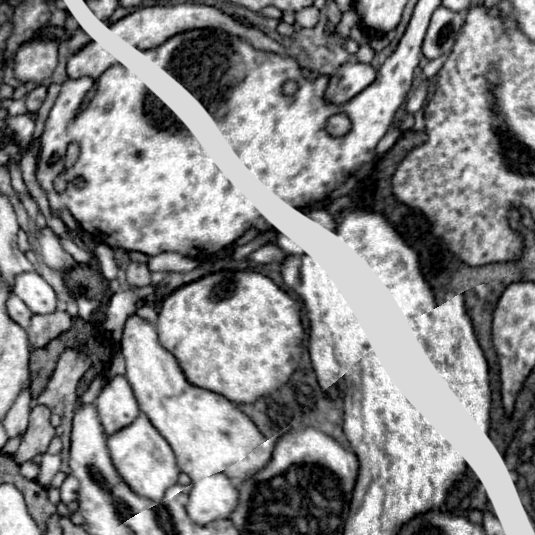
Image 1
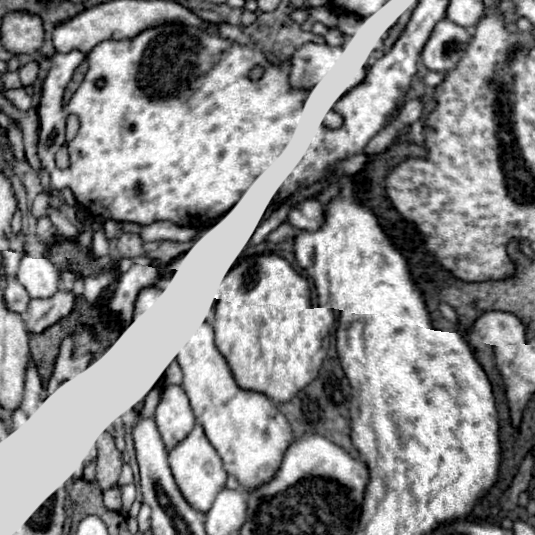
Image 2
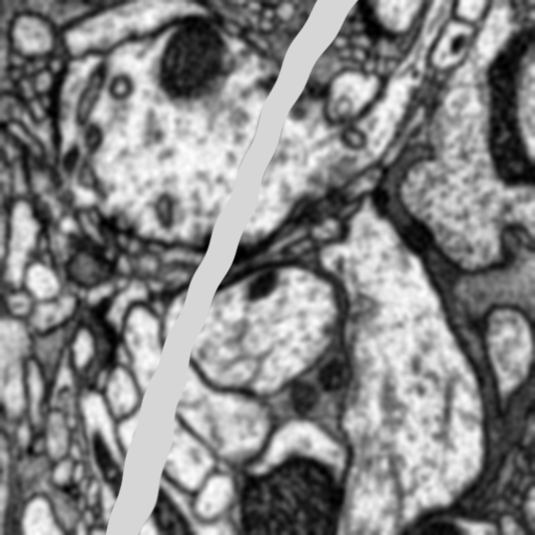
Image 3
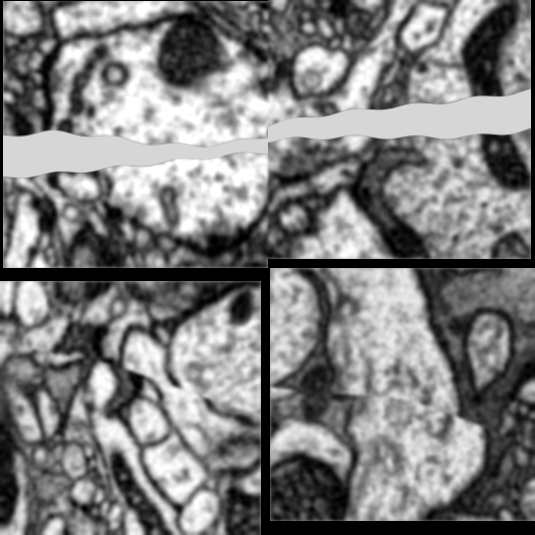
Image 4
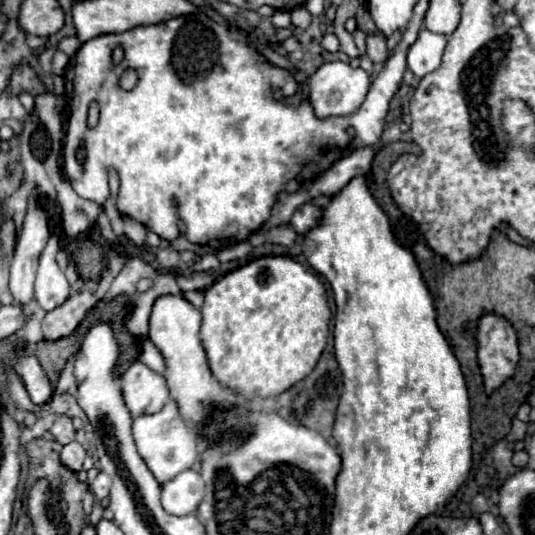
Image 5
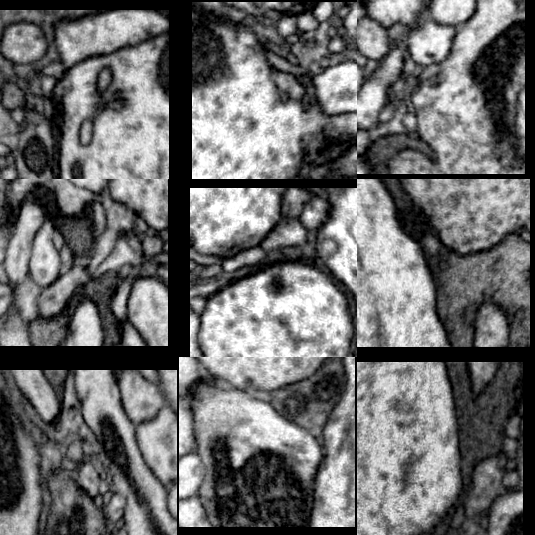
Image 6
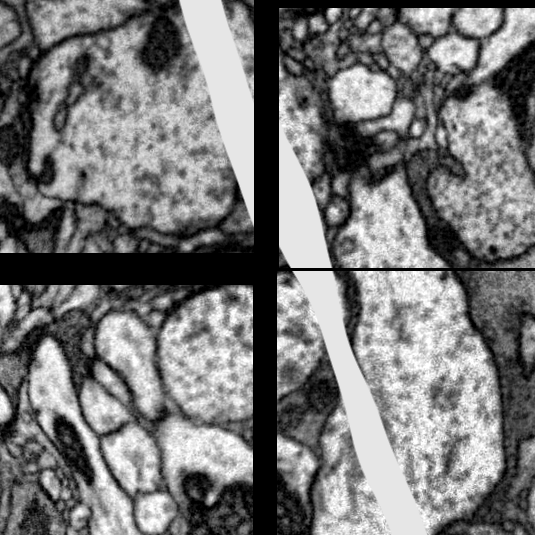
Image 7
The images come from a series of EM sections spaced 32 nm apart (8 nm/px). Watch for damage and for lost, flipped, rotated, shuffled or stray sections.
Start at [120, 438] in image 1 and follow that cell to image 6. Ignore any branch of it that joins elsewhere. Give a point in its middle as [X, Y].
[168, 448]

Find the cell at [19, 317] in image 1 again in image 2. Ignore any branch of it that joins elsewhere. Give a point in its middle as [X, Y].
[16, 297]

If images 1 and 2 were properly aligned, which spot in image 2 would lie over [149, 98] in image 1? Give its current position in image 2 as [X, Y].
[140, 75]

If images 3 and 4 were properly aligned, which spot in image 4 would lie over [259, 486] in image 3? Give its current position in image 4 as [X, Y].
[249, 506]

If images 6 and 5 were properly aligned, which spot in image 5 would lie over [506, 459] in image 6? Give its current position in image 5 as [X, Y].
[516, 440]

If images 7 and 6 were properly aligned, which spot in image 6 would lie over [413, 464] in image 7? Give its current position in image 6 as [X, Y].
[369, 482]

